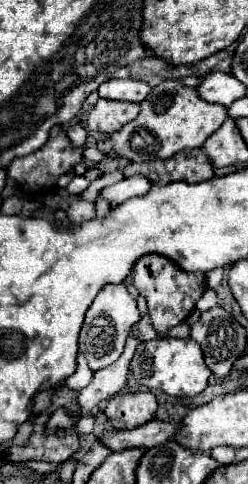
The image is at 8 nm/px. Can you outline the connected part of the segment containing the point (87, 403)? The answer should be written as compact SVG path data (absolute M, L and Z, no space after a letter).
M129 337L119 361L115 361L113 365L105 367L105 369L95 371L93 381L85 389L79 391L79 405L83 409L93 409L93 407L97 407L99 401L111 399L115 393L121 393L127 387L129 363L131 363L131 357L141 341L143 339L139 339L139 337Z

